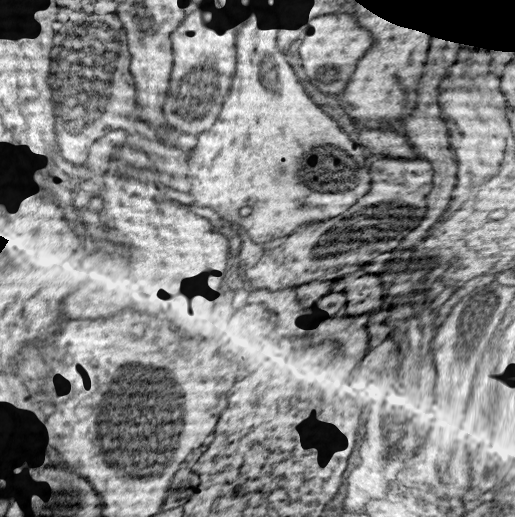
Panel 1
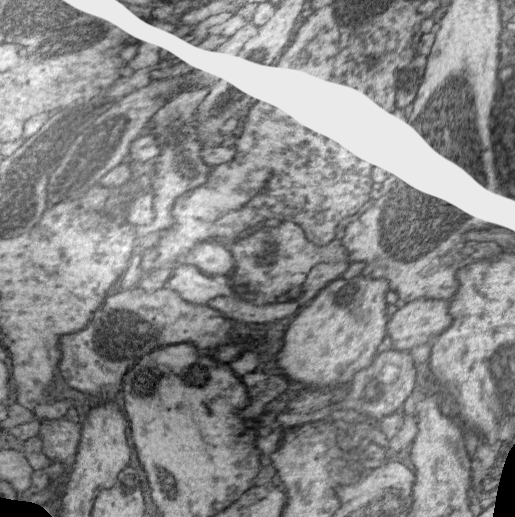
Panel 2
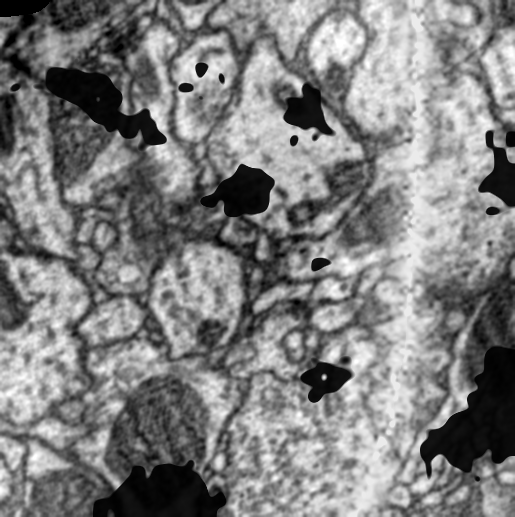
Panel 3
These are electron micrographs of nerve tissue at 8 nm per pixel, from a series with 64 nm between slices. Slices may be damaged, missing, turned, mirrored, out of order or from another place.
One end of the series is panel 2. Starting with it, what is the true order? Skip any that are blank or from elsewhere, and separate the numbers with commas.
2, 3, 1

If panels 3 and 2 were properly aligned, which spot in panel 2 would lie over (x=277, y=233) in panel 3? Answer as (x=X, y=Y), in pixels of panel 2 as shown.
(x=225, y=370)

